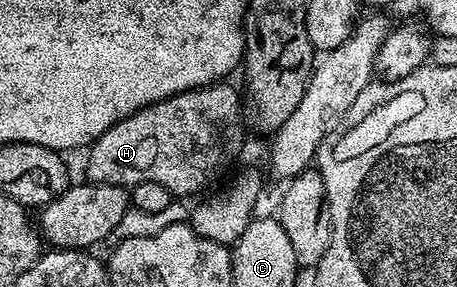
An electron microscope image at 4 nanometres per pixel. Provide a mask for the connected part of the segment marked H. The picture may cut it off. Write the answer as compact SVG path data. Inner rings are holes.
M222 80L214 82L211 86L198 86L195 90L187 92L179 92L170 98L159 100L155 104L151 104L147 108L143 108L139 112L135 112L131 116L127 116L123 120L119 120L111 128L107 128L107 132L103 132L103 136L99 136L93 145L88 147L87 154L89 159L85 162L84 177L91 182L116 182L118 184L136 184L139 182L154 182L155 184L163 184L163 188L169 190L170 195L185 196L181 194L197 194L204 186L209 186L233 161L237 158L237 153L241 150L241 110L243 114L243 98L233 86L228 86L228 81Z

